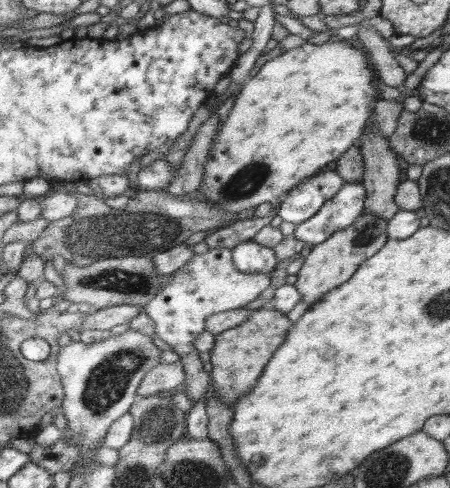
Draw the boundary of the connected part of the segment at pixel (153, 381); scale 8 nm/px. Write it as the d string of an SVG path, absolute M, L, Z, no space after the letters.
M180 359L171 364L160 362L142 379L137 394L143 397L157 393L162 395L173 388L178 388L183 384L185 378L184 365Z

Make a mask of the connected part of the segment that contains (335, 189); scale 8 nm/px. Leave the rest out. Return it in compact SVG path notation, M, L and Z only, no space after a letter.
M321 169L312 177L304 178L301 184L292 188L283 198L277 216L283 222L295 226L308 221L318 210L338 193L345 181L335 171Z

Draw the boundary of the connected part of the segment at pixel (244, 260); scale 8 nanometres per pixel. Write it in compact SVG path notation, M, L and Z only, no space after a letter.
M242 242L233 248L234 266L247 275L263 275L272 272L278 261L272 249L254 243Z

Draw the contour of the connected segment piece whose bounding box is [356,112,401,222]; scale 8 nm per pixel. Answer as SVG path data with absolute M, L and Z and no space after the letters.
M372 112L364 130L362 130L362 136L356 141L364 161L365 176L361 183L366 194L364 212L386 222L390 221L400 210L395 204L395 197L398 186L401 184L400 158L387 142L388 139L382 138L378 134L378 130L374 128L374 112Z

